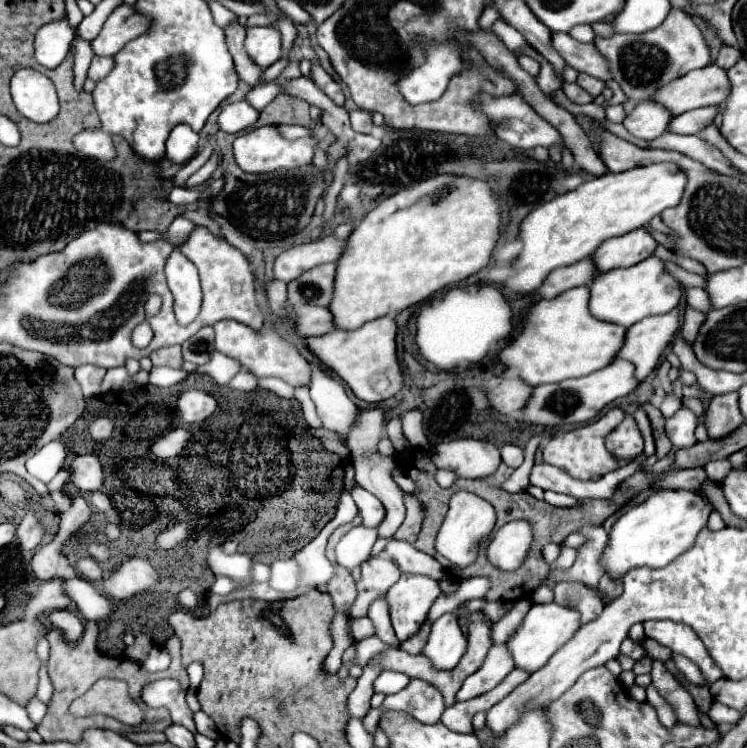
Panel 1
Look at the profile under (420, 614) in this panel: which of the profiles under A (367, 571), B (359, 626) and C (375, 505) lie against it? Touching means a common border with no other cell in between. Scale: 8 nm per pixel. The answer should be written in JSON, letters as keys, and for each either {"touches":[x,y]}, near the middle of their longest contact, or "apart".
{"A":{"touches":[411,574]},"B":"apart","C":"apart"}

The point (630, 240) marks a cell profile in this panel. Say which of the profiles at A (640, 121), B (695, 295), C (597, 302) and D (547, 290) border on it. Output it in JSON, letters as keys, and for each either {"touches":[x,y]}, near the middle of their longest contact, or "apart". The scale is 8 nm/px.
{"A":"apart","B":"apart","C":{"touches":[623,267]},"D":{"touches":[594,268]}}

